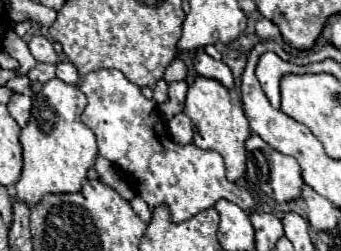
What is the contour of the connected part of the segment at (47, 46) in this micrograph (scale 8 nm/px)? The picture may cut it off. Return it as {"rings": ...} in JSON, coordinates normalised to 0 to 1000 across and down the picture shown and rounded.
{"rings":[[[123,139],[94,147],[82,187],[88,187],[88,211],[100,219],[106,243],[117,243],[117,251],[164,251],[164,203],[158,203],[152,171],[135,147],[123,147]]]}

